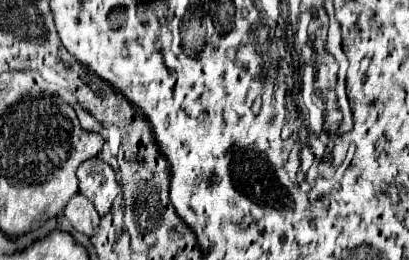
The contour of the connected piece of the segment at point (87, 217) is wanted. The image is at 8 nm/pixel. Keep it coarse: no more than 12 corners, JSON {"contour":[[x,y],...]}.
{"contour":[[75,194],[63,210],[71,226],[93,236],[99,214],[83,194]]}

